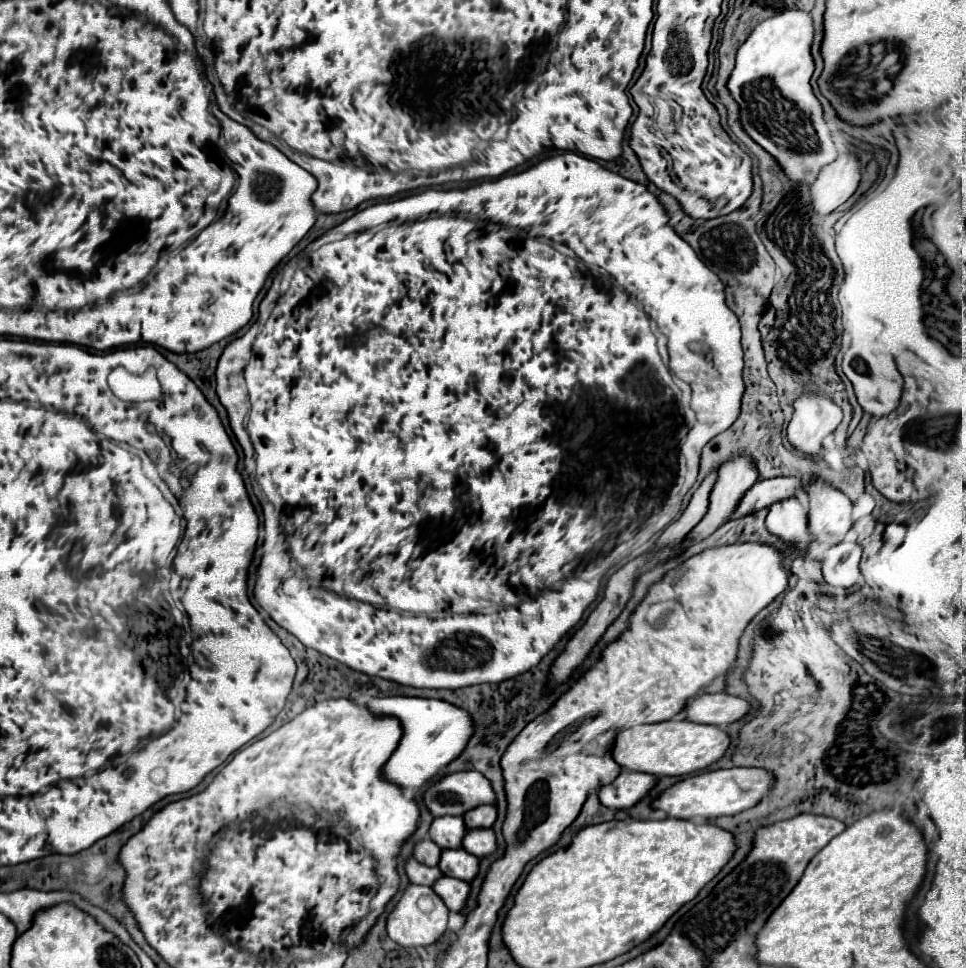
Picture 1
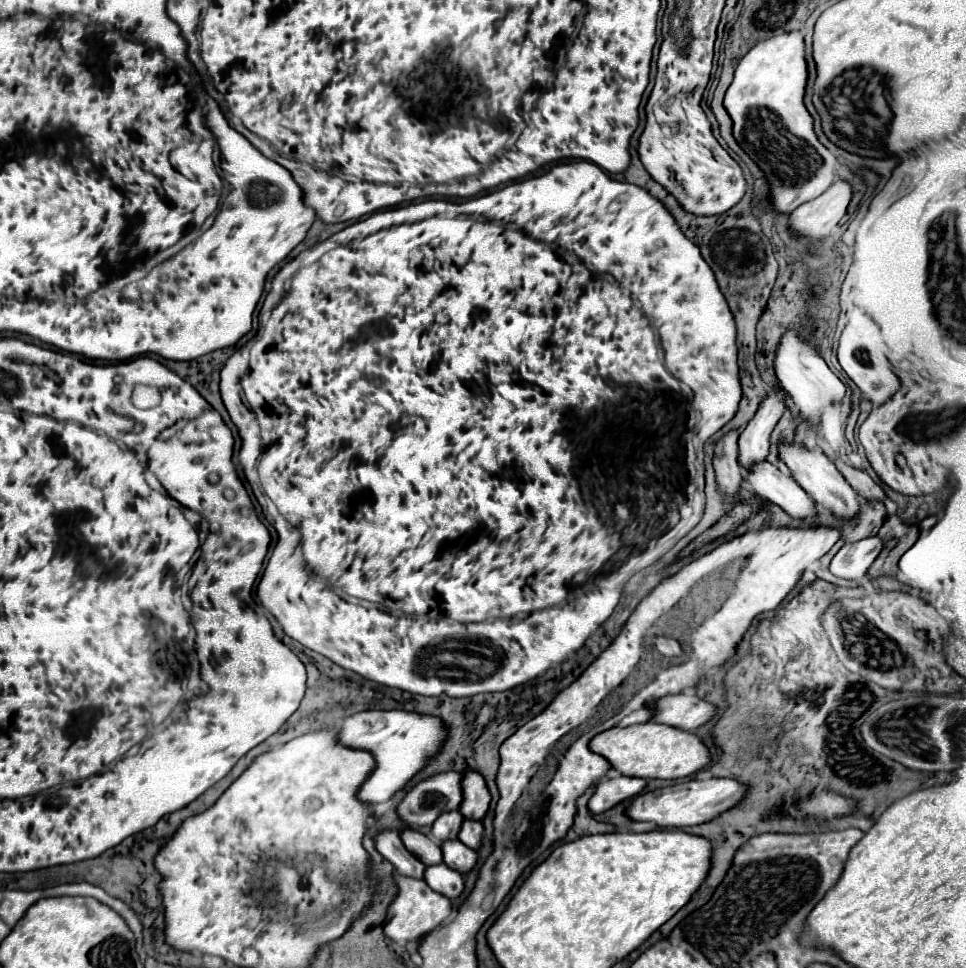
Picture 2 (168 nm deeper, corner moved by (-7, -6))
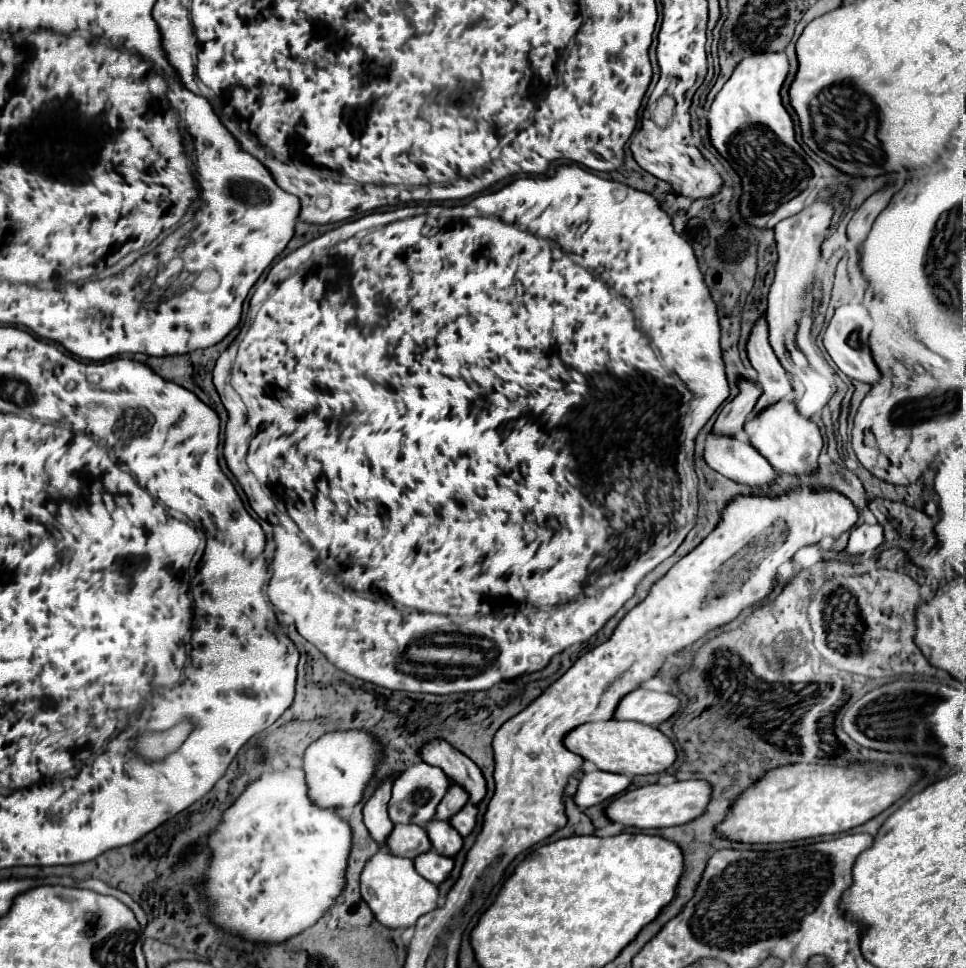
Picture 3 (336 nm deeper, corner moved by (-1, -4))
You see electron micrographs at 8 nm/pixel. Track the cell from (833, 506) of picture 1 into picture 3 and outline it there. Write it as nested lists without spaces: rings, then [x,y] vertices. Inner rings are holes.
[[[784,399],[776,401],[774,405],[762,409],[760,413],[754,413],[746,419],[744,431],[750,439],[750,443],[770,461],[770,465],[782,473],[812,473],[818,467],[818,455],[822,451],[822,435],[814,421],[800,415],[796,411],[794,401]]]

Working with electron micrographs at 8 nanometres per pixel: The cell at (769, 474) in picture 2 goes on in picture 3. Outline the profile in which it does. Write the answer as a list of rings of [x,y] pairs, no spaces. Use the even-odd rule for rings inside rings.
[[[708,433],[704,439],[704,461],[724,477],[752,487],[776,479],[772,465],[748,443],[736,437]]]

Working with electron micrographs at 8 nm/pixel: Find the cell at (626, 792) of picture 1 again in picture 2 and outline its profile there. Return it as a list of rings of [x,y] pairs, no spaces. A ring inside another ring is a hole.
[[[636,777],[606,779],[596,787],[596,793],[592,795],[588,807],[592,813],[604,813],[618,803],[640,795],[644,787],[646,787],[646,779],[636,779]]]

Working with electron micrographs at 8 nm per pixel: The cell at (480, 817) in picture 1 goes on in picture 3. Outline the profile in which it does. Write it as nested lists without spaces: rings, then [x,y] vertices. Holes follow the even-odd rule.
[[[428,741],[422,745],[420,759],[440,767],[450,781],[462,785],[470,793],[470,803],[478,805],[482,801],[486,793],[486,781],[478,771],[478,765],[474,765],[474,761],[464,753],[458,753],[458,749],[454,749],[448,741]]]

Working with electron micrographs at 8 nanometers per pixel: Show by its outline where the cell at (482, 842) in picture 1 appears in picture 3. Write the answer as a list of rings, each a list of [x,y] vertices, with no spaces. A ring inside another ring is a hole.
[[[466,803],[458,813],[454,813],[454,817],[450,817],[450,825],[462,837],[466,837],[474,829],[474,825],[476,825],[476,807],[470,805],[470,803]]]

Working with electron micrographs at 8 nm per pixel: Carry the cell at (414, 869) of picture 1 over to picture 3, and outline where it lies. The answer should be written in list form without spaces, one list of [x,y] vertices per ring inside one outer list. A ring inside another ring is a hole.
[[[388,777],[386,781],[382,781],[380,787],[374,791],[374,795],[364,805],[364,823],[370,831],[370,835],[374,837],[374,841],[380,845],[380,849],[384,849],[384,841],[390,835],[390,829],[394,827],[394,823],[390,821],[388,811],[386,811],[394,779],[396,777]]]

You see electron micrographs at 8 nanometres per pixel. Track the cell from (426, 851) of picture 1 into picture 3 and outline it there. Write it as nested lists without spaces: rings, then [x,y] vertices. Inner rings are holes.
[[[394,825],[390,837],[386,839],[386,849],[392,855],[414,859],[420,853],[432,849],[432,843],[426,831],[418,825]]]

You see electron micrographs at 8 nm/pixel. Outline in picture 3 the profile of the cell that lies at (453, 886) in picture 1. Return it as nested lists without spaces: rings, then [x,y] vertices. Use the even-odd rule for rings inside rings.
[[[430,849],[430,851],[422,853],[422,855],[418,855],[414,859],[414,865],[416,865],[416,871],[424,879],[432,881],[434,885],[440,885],[450,875],[450,871],[454,867],[454,861],[450,857],[442,857],[434,849]]]

